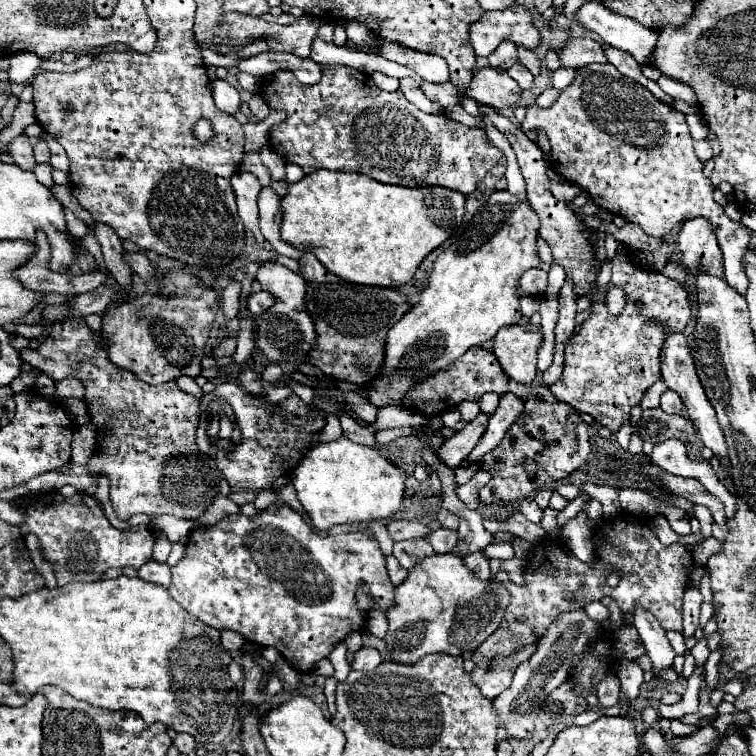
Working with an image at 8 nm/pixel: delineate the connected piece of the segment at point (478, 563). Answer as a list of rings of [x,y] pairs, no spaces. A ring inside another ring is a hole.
[[[477,550],[477,552],[473,552],[473,554],[467,554],[463,560],[465,560],[465,566],[467,566],[475,576],[479,576],[481,580],[489,580],[489,578],[491,578],[489,558],[485,556],[483,550]]]

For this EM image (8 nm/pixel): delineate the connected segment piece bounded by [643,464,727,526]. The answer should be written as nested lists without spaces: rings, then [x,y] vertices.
[[[649,464],[649,466],[643,466],[643,472],[651,478],[651,480],[659,480],[665,488],[669,488],[669,492],[673,492],[675,496],[683,496],[687,500],[691,500],[693,504],[703,504],[711,510],[715,522],[719,526],[725,526],[727,522],[727,516],[725,516],[725,506],[713,496],[709,494],[703,484],[699,484],[699,480],[693,480],[693,478],[679,478],[679,476],[673,476],[673,474],[667,474],[663,470],[659,470],[655,464]]]

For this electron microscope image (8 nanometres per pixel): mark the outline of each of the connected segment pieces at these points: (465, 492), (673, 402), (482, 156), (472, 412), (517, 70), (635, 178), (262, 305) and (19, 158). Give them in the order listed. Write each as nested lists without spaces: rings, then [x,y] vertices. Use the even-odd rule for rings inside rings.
[[[487,470],[477,472],[467,484],[463,484],[463,486],[457,488],[459,500],[461,500],[467,508],[471,508],[471,510],[479,508],[479,490],[481,490],[481,486],[485,486],[485,482],[489,482],[489,480],[491,480],[491,472],[487,472]]]
[[[667,390],[667,392],[661,396],[661,410],[669,412],[669,414],[683,414],[685,406],[683,406],[683,402],[681,402],[681,398],[679,398],[677,392]]]
[[[345,66],[323,68],[323,78],[315,86],[299,84],[291,72],[281,70],[263,82],[261,92],[269,108],[283,110],[287,114],[285,122],[275,124],[269,130],[269,146],[283,156],[285,162],[301,166],[305,174],[321,168],[359,172],[383,184],[407,188],[443,186],[467,196],[503,156],[503,152],[487,138],[483,130],[467,128],[445,114],[421,112],[403,96],[403,92],[379,90],[369,74],[361,74],[359,70]]]
[[[463,402],[457,406],[457,410],[461,412],[463,422],[471,422],[479,414],[479,404],[477,402]]]
[[[519,62],[513,68],[509,68],[507,74],[521,86],[521,90],[529,90],[533,86],[533,74]]]
[[[589,64],[579,68],[573,84],[561,90],[559,98],[549,108],[541,108],[537,104],[527,108],[521,130],[531,132],[537,128],[545,132],[551,144],[551,166],[563,180],[581,186],[599,208],[617,216],[625,216],[629,222],[639,224],[645,234],[663,238],[677,224],[695,216],[711,220],[725,258],[725,282],[741,296],[745,296],[749,278],[745,276],[743,256],[749,248],[751,234],[741,222],[733,222],[725,214],[725,208],[713,200],[715,186],[703,176],[703,162],[699,162],[695,156],[685,114],[659,102],[647,88],[633,82],[631,78],[621,76],[613,64]]]
[[[257,292],[257,294],[251,294],[247,298],[247,308],[255,316],[263,314],[267,308],[271,308],[271,304],[273,304],[273,298],[267,292]]]
[[[25,134],[17,136],[9,146],[7,146],[7,154],[13,156],[13,162],[27,170],[27,172],[33,172],[35,170],[35,158],[33,158],[33,148],[31,148],[31,142]]]

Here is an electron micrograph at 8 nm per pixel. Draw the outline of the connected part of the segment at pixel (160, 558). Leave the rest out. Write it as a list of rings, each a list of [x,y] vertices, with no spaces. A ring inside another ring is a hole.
[[[157,538],[155,548],[153,548],[153,558],[157,562],[165,562],[167,556],[169,556],[169,552],[171,552],[171,542],[165,540],[165,538]]]

